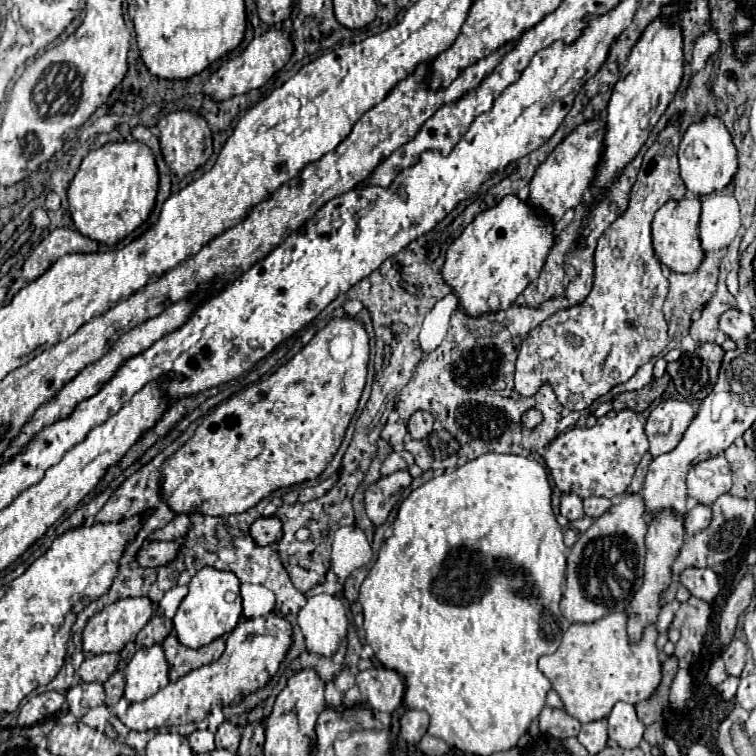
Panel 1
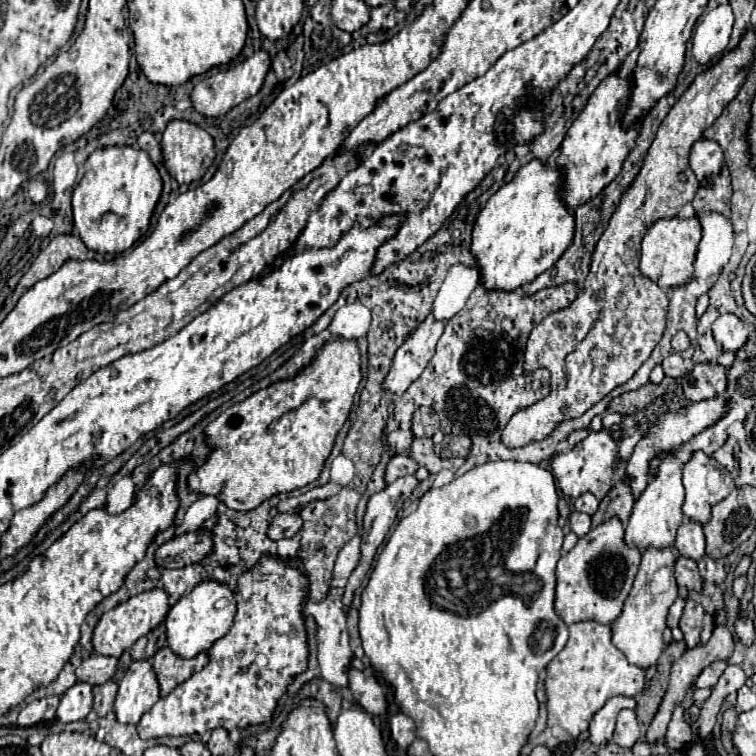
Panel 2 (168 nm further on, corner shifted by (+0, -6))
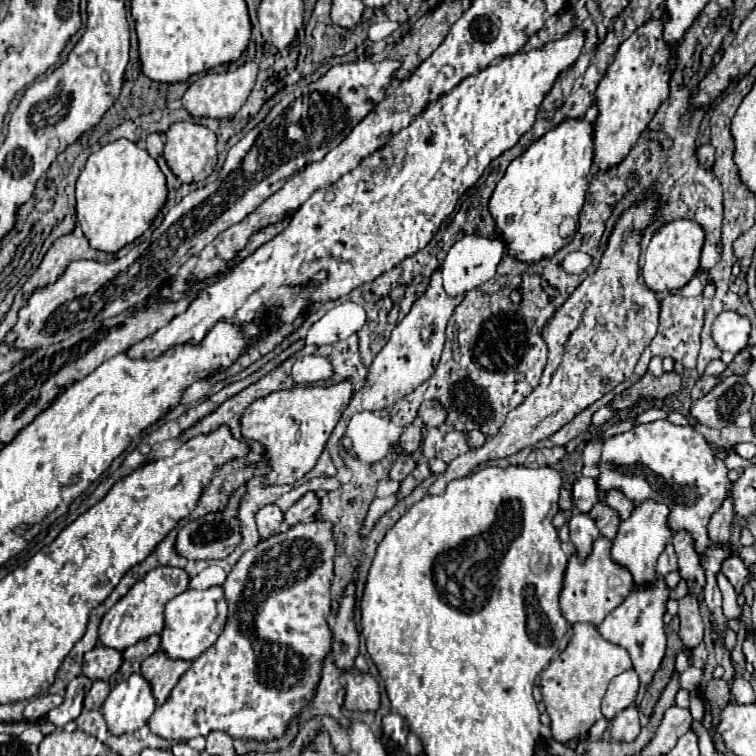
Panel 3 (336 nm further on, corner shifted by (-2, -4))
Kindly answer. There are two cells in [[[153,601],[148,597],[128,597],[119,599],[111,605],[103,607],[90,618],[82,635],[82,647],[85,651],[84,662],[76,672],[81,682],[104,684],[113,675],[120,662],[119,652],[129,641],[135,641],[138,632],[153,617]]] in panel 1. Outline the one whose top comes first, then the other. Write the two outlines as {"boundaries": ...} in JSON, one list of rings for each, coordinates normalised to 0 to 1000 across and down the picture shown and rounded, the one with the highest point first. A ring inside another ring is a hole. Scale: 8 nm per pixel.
{"boundaries":[[[[169,790],[136,803],[136,806],[116,820],[110,835],[108,856],[112,865],[157,864],[167,851],[180,847],[183,836],[202,816],[202,810],[202,795],[196,790]]],[[[157,864],[115,865],[101,892],[107,902],[138,905],[152,890],[159,873]]]]}

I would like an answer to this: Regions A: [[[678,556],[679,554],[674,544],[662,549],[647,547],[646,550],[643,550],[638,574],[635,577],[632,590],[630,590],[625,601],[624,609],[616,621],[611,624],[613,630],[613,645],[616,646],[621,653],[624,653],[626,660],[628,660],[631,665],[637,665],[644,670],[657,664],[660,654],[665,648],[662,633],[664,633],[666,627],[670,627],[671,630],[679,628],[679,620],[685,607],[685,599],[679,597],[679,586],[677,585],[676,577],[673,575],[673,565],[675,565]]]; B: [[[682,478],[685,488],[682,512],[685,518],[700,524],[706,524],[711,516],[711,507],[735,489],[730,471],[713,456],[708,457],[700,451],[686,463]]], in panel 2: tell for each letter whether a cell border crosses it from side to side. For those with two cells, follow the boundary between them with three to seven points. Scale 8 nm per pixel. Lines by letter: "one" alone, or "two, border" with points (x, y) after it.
A: two, border (678, 596), (667, 612), (667, 625)
B: one

